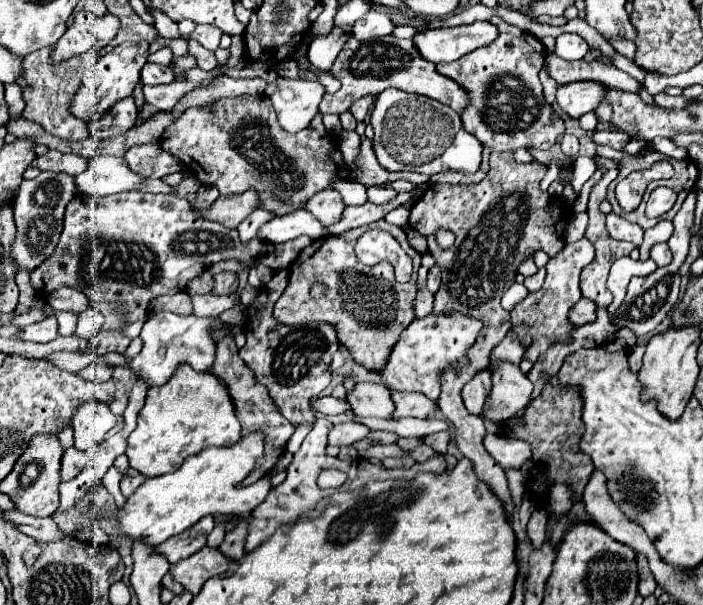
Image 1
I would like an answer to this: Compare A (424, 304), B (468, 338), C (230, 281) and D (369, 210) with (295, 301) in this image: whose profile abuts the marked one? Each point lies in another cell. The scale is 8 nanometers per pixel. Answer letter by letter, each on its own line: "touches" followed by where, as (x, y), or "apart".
A: touches (416, 291)
B: touches (395, 343)
C: apart
D: touches (343, 231)

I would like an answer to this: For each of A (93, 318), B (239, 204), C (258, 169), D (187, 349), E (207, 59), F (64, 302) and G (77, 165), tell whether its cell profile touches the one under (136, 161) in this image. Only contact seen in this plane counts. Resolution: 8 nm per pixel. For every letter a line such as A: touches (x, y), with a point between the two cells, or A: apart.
A: apart
B: apart
C: touches (172, 155)
D: apart
E: apart
F: apart
G: apart

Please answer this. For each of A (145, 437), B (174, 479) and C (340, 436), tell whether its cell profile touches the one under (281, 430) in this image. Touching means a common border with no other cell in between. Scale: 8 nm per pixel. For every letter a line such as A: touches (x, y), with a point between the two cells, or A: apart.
A: touches (231, 399)
B: touches (257, 460)
C: apart

